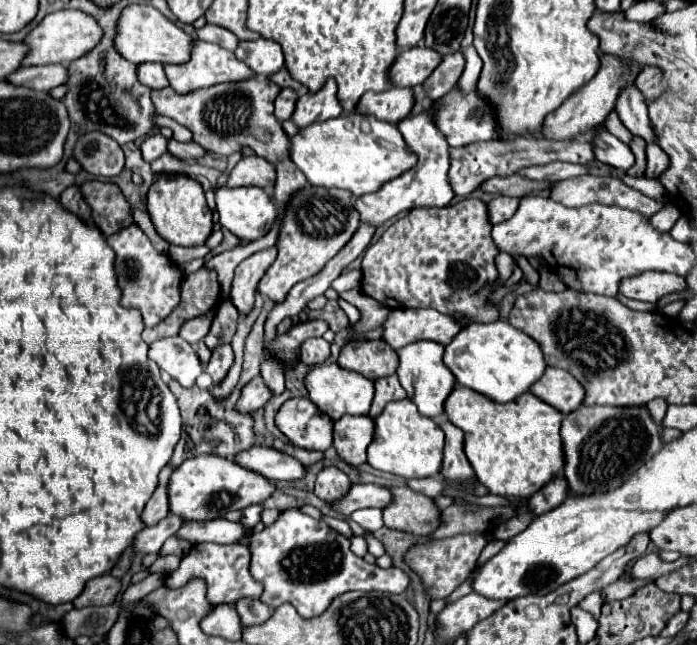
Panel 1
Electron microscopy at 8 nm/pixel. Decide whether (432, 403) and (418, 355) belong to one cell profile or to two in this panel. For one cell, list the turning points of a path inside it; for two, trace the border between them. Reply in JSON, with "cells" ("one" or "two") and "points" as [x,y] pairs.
{"cells":"one","points":[[429,380]]}

